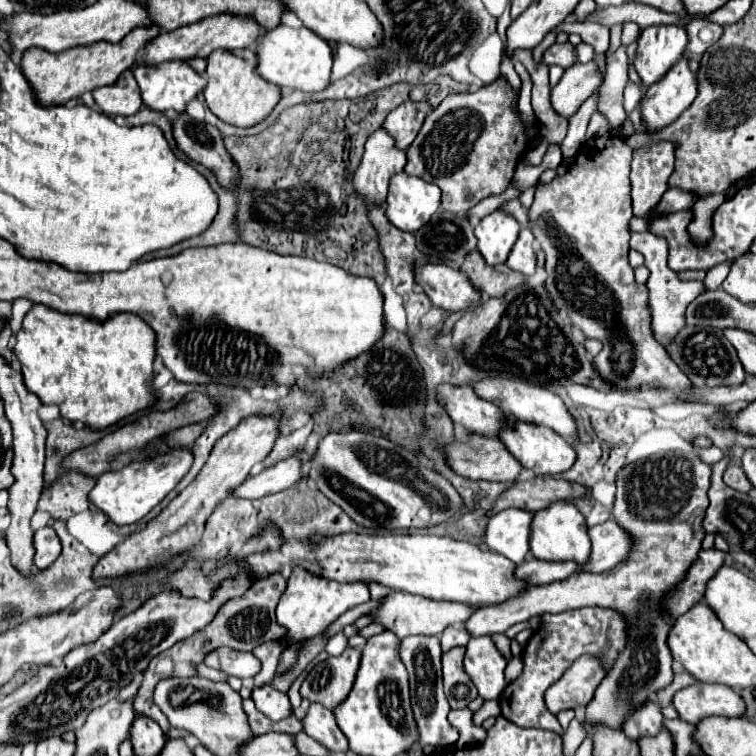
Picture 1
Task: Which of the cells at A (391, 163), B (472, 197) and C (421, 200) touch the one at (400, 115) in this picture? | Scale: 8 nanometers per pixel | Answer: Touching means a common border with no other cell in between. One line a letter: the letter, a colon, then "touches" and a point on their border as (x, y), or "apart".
A: touches (393, 137)
B: touches (420, 128)
C: apart

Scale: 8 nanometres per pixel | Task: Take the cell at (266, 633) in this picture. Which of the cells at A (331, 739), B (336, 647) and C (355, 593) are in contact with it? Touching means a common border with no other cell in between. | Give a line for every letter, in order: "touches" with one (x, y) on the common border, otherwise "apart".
A: apart
B: apart
C: touches (275, 613)

